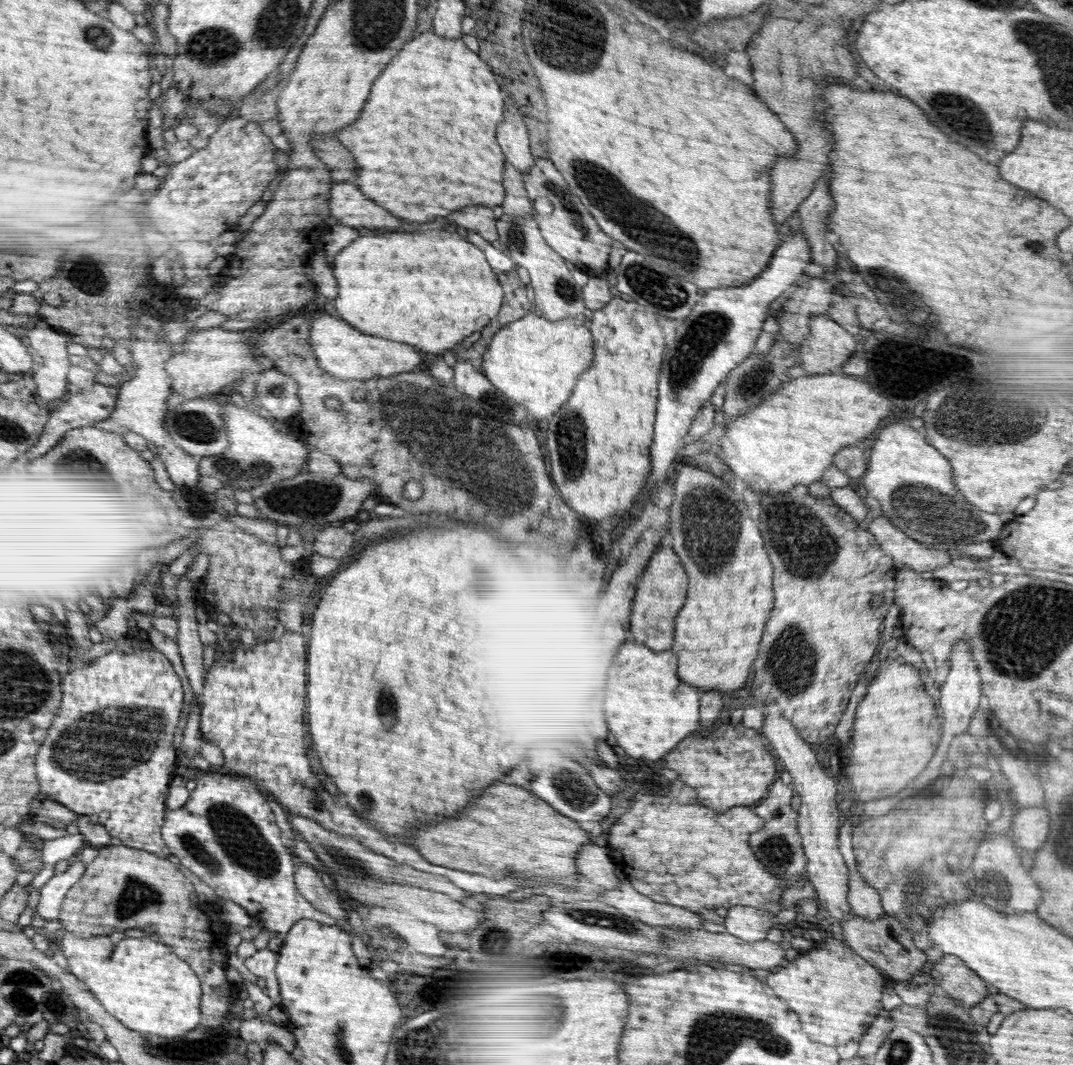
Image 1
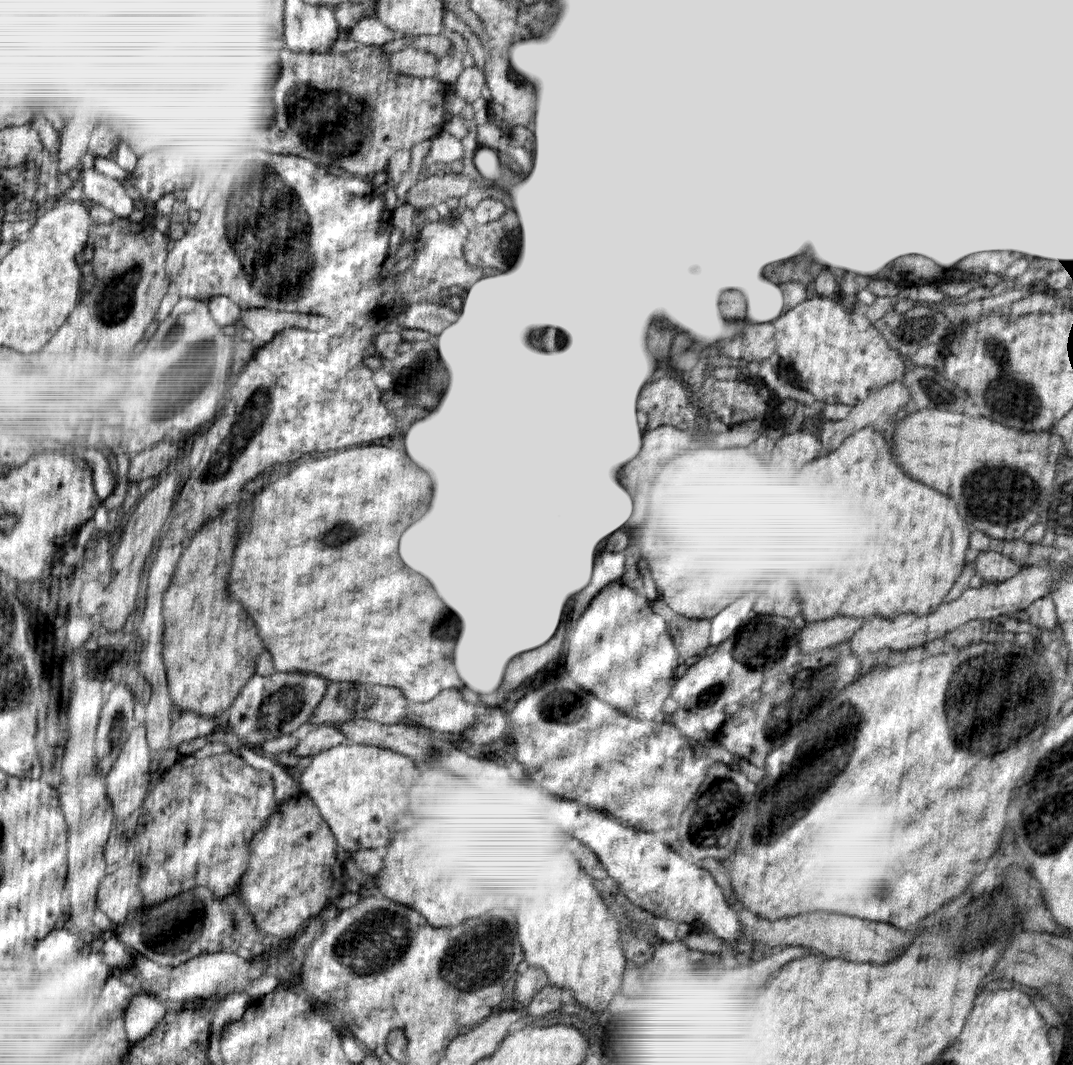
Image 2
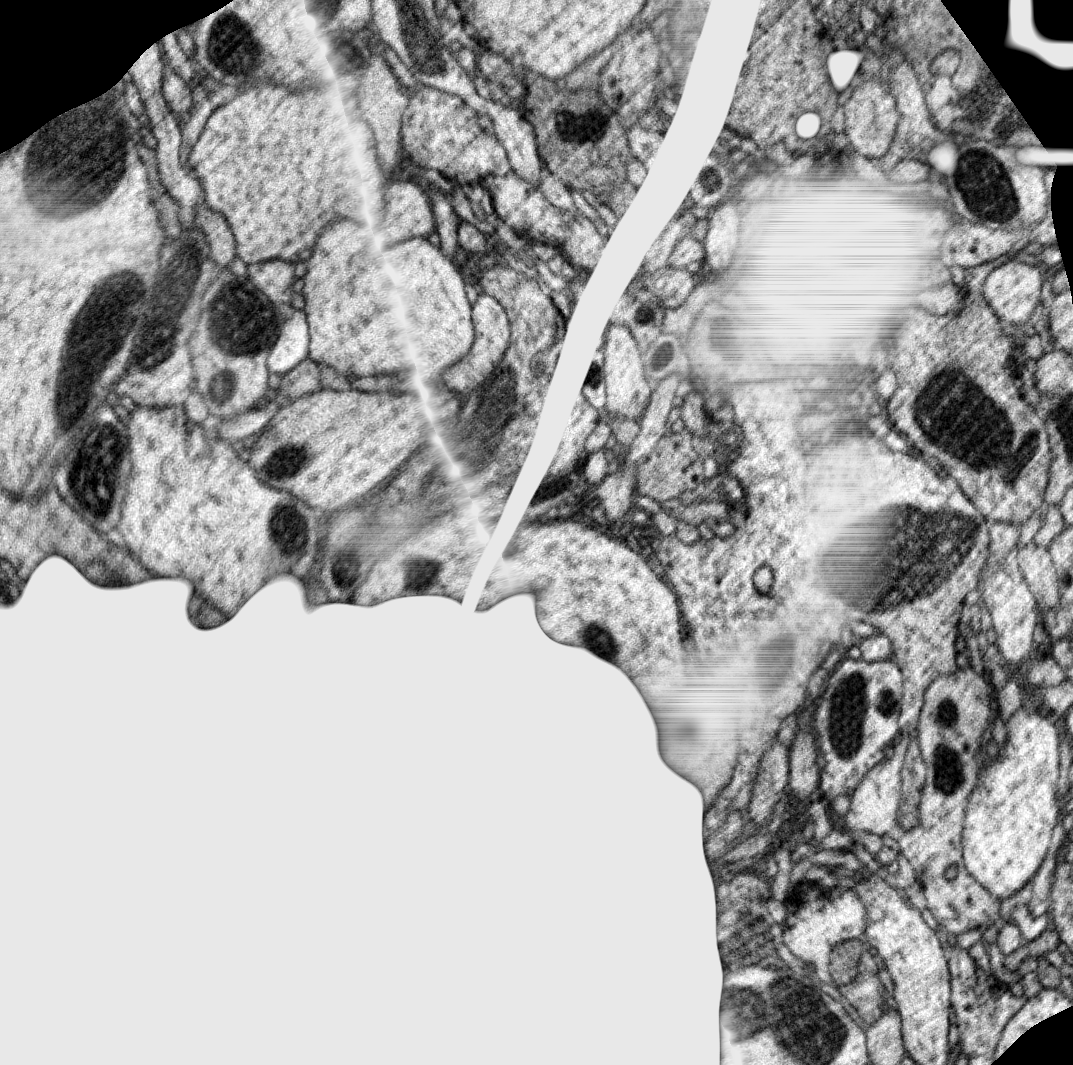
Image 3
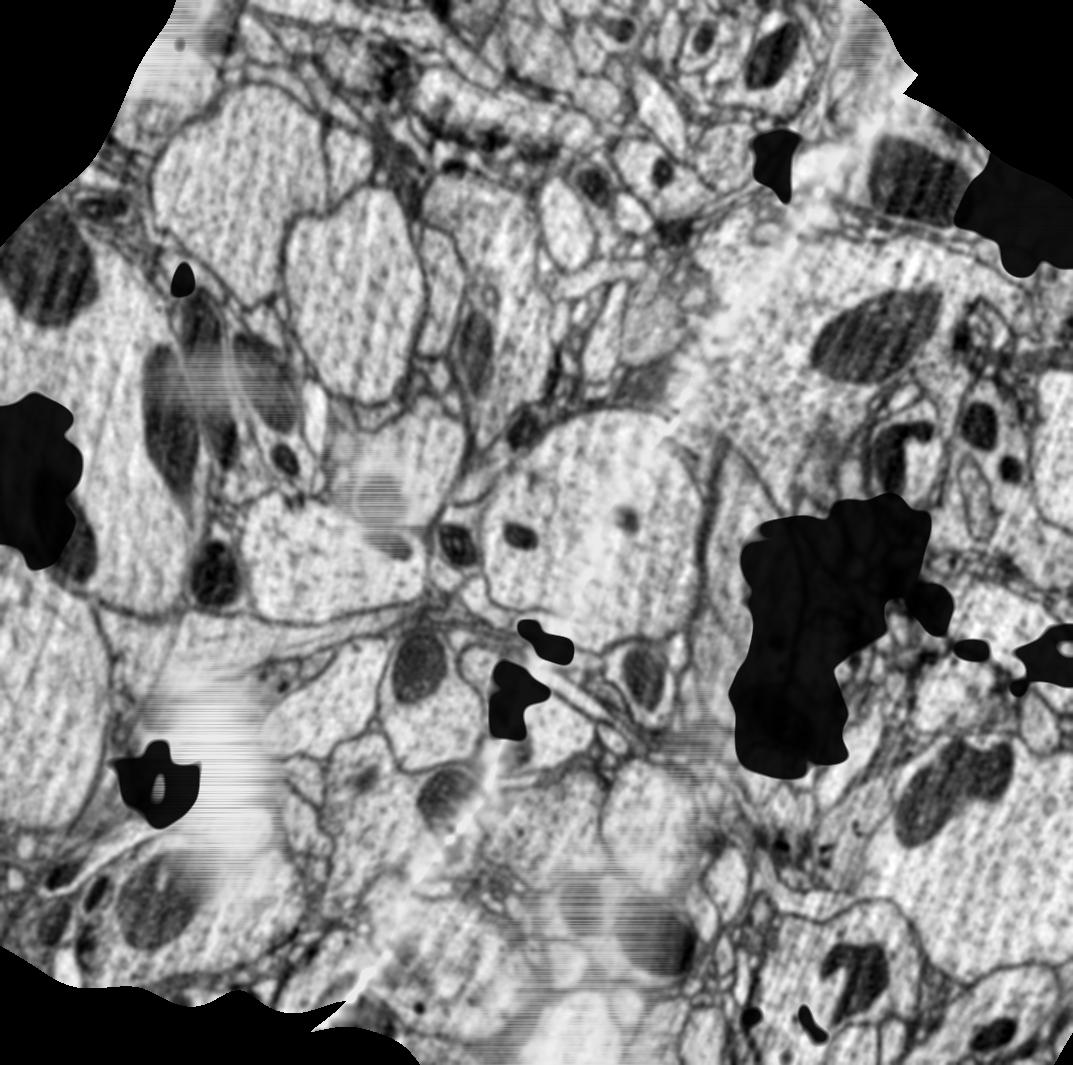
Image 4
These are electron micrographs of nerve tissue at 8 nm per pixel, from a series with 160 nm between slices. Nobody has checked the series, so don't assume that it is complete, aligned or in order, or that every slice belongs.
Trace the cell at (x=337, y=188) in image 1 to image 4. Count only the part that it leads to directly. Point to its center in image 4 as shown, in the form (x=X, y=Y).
(x=352, y=159)

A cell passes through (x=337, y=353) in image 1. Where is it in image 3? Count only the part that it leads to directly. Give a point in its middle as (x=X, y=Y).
(x=491, y=321)

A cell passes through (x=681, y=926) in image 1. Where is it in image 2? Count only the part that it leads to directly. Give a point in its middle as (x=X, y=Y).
(x=126, y=784)

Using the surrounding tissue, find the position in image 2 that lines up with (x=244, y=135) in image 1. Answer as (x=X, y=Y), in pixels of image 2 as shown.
(x=882, y=374)

